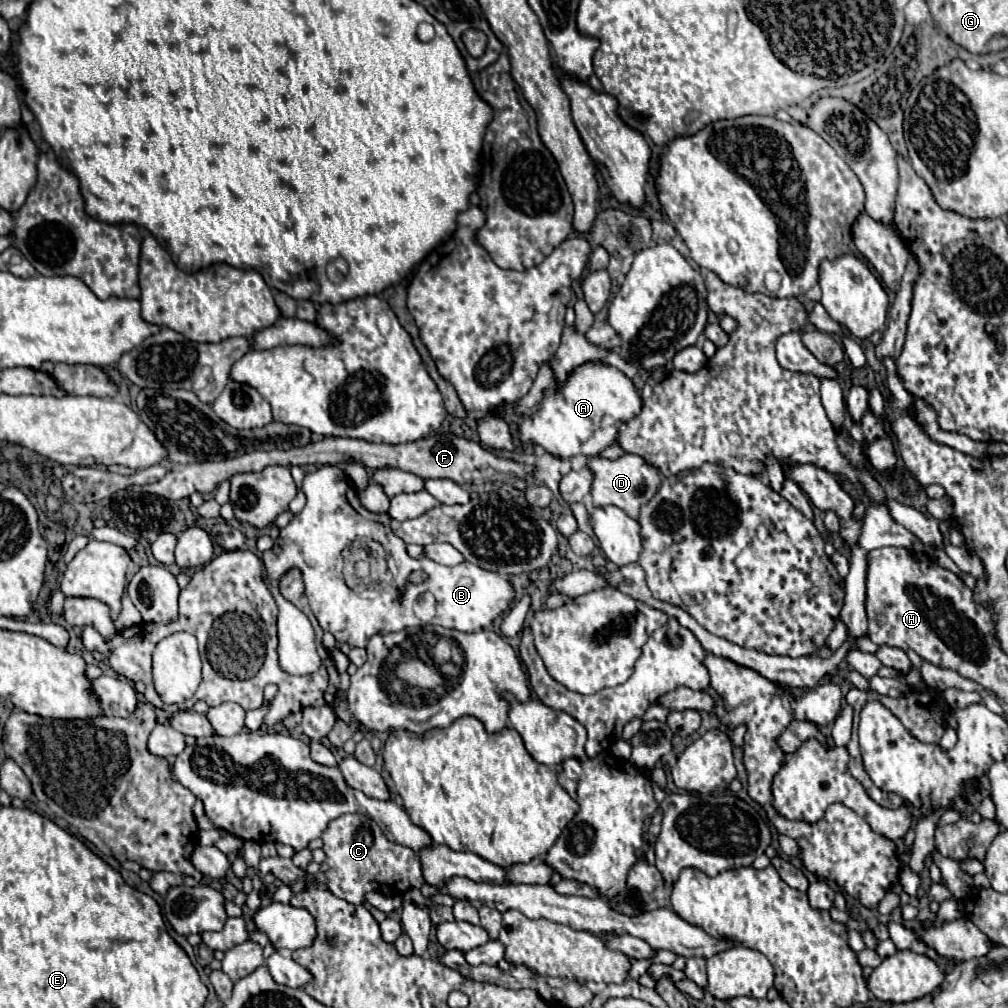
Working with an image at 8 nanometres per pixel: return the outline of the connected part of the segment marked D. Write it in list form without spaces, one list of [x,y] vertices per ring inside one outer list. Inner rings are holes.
[[[625,453],[619,459],[603,459],[603,457],[595,457],[589,461],[589,469],[593,471],[595,479],[593,479],[593,487],[591,487],[591,495],[593,495],[593,507],[601,507],[601,505],[615,505],[619,509],[623,509],[629,517],[637,519],[639,517],[639,509],[641,505],[645,505],[661,487],[661,473],[657,467],[649,465],[645,459],[637,457],[637,455],[629,455]]]

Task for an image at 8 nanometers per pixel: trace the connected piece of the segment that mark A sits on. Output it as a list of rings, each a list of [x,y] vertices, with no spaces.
[[[587,361],[569,373],[565,385],[545,389],[543,403],[531,417],[517,421],[517,435],[521,443],[541,445],[555,457],[599,455],[605,447],[617,441],[617,429],[641,411],[641,399],[631,379],[617,367],[603,361]]]

